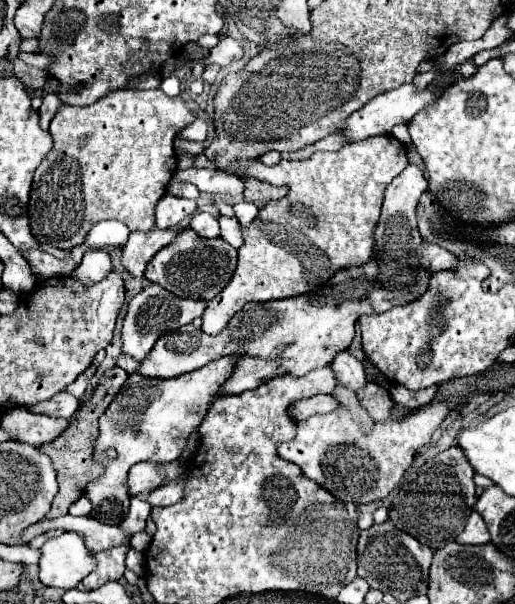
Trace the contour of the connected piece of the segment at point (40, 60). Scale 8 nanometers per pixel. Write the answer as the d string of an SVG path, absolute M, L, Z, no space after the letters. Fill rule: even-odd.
M18 52L18 58L22 62L26 62L26 64L30 64L30 66L36 66L36 68L46 68L48 62L52 60L52 58L44 56L44 54L26 54L26 52Z

